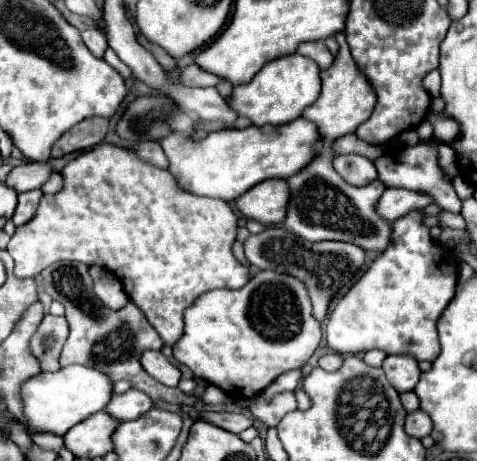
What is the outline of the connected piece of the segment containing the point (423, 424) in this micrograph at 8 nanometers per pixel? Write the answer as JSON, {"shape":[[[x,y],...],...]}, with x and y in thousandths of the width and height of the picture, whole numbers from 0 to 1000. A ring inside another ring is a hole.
{"shape":[[[874,887],[870,896],[857,896],[849,905],[849,939],[857,948],[887,952],[887,948],[904,944],[904,935],[908,935],[908,918],[904,918],[904,905],[891,892]]]}

